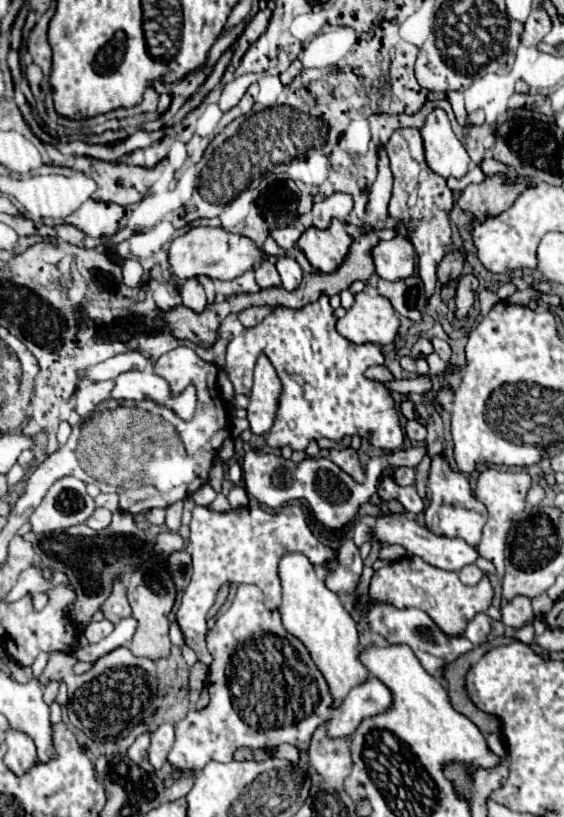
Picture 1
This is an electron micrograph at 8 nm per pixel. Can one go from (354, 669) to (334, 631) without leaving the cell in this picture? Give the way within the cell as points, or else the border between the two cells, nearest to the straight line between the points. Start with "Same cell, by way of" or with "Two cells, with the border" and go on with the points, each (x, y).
Same cell, by way of (342, 658)

